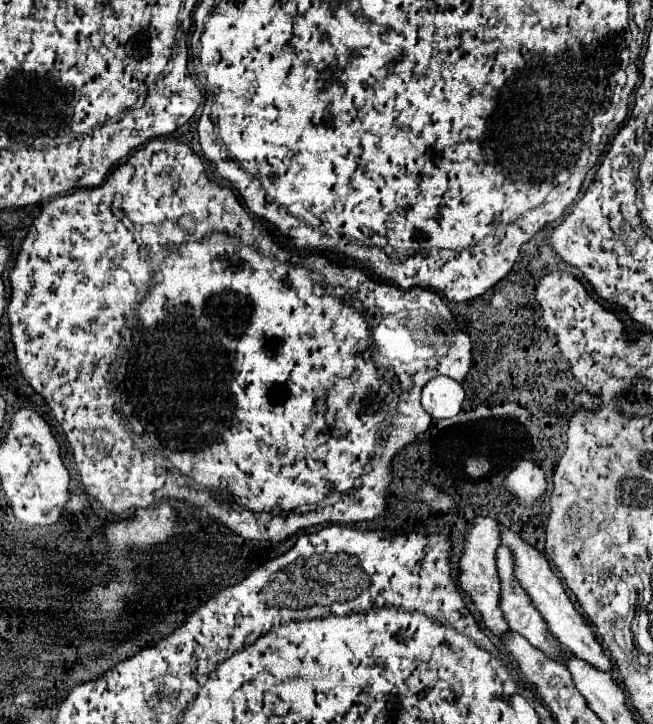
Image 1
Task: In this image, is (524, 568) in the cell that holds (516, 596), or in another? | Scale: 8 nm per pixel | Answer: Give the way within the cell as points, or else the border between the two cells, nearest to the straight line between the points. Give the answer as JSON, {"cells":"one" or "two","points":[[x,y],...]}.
{"cells":"two","points":[[500,545],[506,546],[510,550],[510,555],[513,557],[515,578],[525,589],[533,606],[541,613],[546,623]]}

